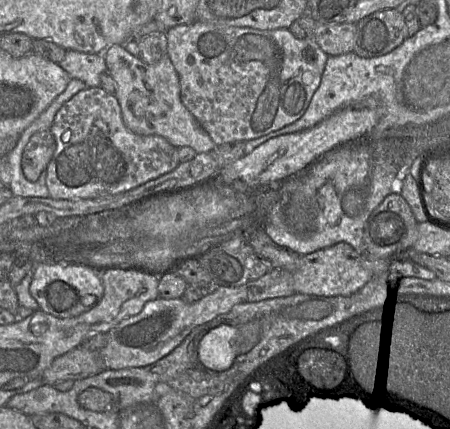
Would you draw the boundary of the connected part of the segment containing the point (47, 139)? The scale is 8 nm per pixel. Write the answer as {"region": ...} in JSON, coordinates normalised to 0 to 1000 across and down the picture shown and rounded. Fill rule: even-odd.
{"region":[[[96,303],[69,317],[53,345],[47,392],[56,413],[78,424],[102,392],[122,352],[122,324],[111,303]]]}

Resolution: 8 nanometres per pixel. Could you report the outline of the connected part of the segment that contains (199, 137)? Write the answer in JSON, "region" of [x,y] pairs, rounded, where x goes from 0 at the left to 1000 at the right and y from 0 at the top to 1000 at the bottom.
{"region":[[[256,103],[240,110],[229,121],[229,131],[236,168],[256,193],[253,224],[264,238],[273,284],[291,308],[307,315],[351,315],[391,345],[416,340],[431,347],[436,357],[469,354],[478,347],[476,331],[402,238],[398,179],[373,128],[364,128],[347,147],[324,149],[291,128],[271,105]]]}

